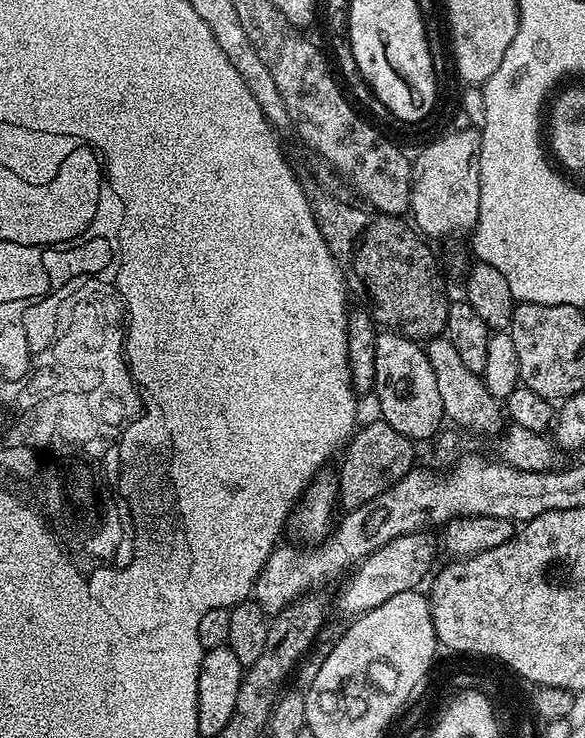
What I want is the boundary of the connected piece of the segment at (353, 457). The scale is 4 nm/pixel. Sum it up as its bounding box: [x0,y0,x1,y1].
[338,418,417,510]

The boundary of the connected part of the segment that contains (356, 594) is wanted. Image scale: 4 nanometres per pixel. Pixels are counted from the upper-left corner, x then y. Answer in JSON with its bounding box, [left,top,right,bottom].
[335,531,438,616]

